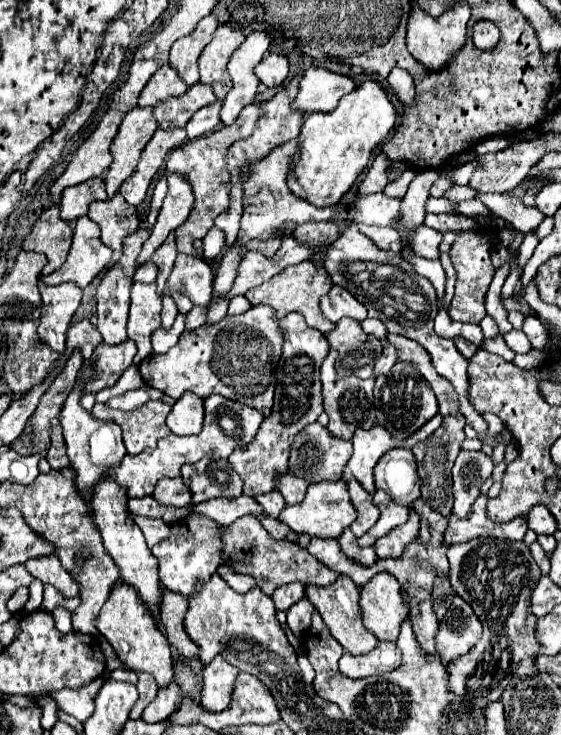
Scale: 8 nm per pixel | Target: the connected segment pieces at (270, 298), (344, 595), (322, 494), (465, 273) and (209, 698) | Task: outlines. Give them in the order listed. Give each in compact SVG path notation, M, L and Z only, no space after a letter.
M302 261L302 263L294 265L294 267L282 269L274 279L250 289L246 293L246 299L252 305L268 305L268 307L272 307L274 309L274 319L276 317L282 319L290 311L296 311L296 313L304 315L304 319L306 319L306 323L310 327L314 327L314 329L318 329L322 333L328 333L330 329L334 329L334 323L328 321L322 315L318 301L320 301L322 295L326 295L330 291L330 287L332 287L332 281L330 281L330 277L326 277L326 269L322 269L322 267L314 269L314 265L310 265L310 261Z
M338 575L338 579L332 585L326 587L316 587L316 585L306 585L306 599L312 601L312 605L318 609L318 613L322 615L324 623L328 625L330 633L334 635L334 639L348 649L352 655L362 655L370 649L374 649L374 645L378 643L378 639L364 627L362 619L360 619L360 589L354 585L354 581L346 575Z
M320 481L318 485L310 485L308 493L302 503L286 507L278 519L286 523L294 533L308 535L308 537L320 537L320 539L338 539L346 527L352 525L356 513L350 505L350 495L346 493L346 483L340 481Z
M462 231L456 237L456 241L450 249L450 259L456 269L456 295L454 295L454 301L448 309L448 315L454 321L480 323L484 319L484 315L486 315L484 297L486 297L488 285L494 275L494 265L490 261L490 249L494 247L496 239L498 239L496 231L484 231L484 233L482 231Z
M214 657L210 665L204 667L204 689L202 707L210 713L224 711L230 705L230 689L234 689L234 677L238 669L226 663L222 657Z

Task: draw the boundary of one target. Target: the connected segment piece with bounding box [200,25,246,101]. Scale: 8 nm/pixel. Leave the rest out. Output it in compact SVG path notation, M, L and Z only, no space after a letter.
M220 25L200 55L200 83L208 83L220 101L232 89L226 63L244 39L246 35L242 31L232 29L230 25Z

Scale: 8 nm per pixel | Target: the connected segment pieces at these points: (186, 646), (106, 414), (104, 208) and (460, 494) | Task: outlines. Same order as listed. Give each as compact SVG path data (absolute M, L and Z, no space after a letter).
M162 589L160 621L164 625L164 633L170 641L170 645L174 645L182 657L198 657L198 647L186 637L186 631L182 625L186 609L188 609L186 597L182 597L180 593Z
M148 401L134 411L110 409L106 403L96 403L92 415L120 425L128 453L138 455L142 449L154 447L162 437L170 435L170 429L166 427L166 415L170 409L172 407L164 401Z
M120 193L106 201L94 201L94 205L90 205L88 217L100 225L102 243L110 245L114 251L114 261L120 259L124 237L140 227L138 209L128 205Z
M460 451L454 467L454 509L452 513L458 517L466 517L470 513L472 503L480 495L482 483L492 475L494 461L482 451Z

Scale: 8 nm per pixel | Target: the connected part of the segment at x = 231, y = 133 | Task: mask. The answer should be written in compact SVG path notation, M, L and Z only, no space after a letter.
M254 103L246 105L240 111L234 125L222 127L222 129L218 129L210 135L198 137L194 141L184 141L180 147L176 147L170 153L170 157L166 161L166 171L182 175L192 185L192 193L194 193L194 207L190 211L190 217L186 219L186 223L182 223L176 229L176 247L178 247L180 253L194 255L194 241L204 239L204 235L214 225L214 219L222 213L222 209L226 209L228 191L230 191L230 175L228 175L224 157L226 157L226 151L228 151L230 143L234 143L242 137L248 137L252 133L252 129L256 125L256 119L258 119L258 105L254 105Z

